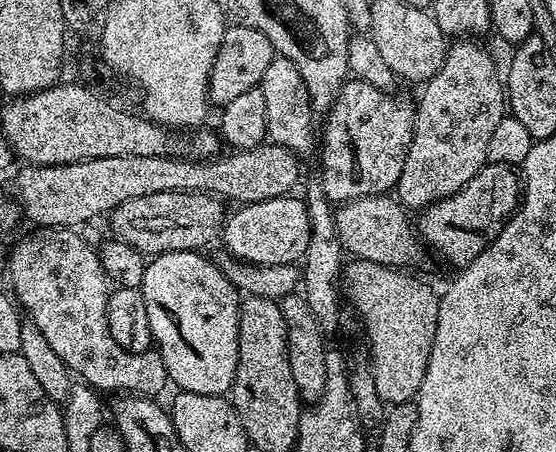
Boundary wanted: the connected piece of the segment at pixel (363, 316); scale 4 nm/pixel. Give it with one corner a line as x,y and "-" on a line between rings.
356,258
344,266
341,287
345,299
355,306
363,327
367,330
366,346
371,349
371,368
377,385
377,393
384,404
410,403
421,389
425,369
429,365
429,353
433,349
433,337
437,333
437,313
439,312
438,290
434,291
427,283
422,283
415,275
406,275
403,269
396,269
385,264
375,264

